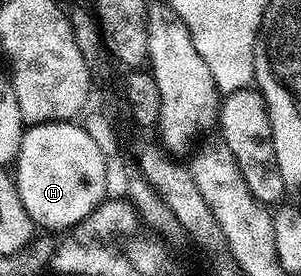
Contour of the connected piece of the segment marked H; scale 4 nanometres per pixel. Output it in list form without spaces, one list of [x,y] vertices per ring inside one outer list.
[[[47,121],[44,125],[29,126],[22,134],[20,151],[16,158],[16,184],[20,199],[24,203],[24,211],[28,211],[35,226],[39,230],[65,231],[92,215],[94,208],[108,197],[105,183],[107,160],[106,154],[100,151],[100,147],[96,147],[92,135],[88,135],[88,131],[81,124],[74,121]]]

